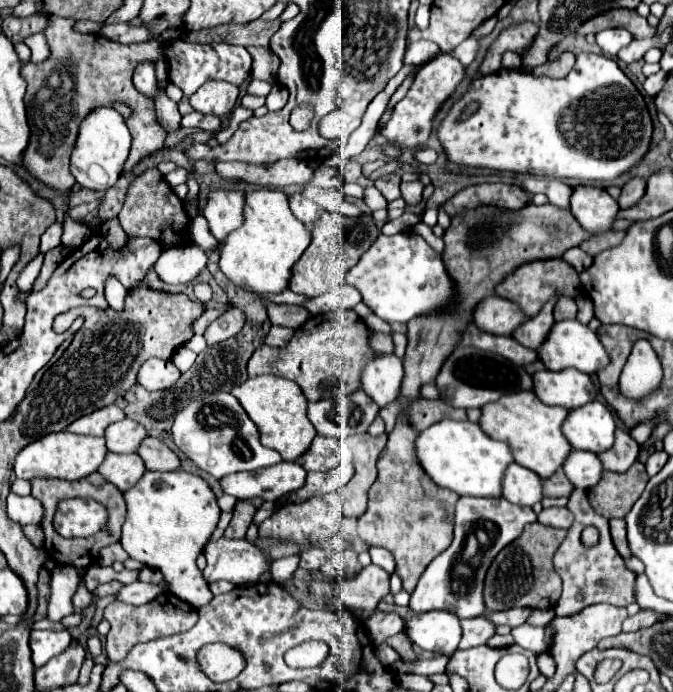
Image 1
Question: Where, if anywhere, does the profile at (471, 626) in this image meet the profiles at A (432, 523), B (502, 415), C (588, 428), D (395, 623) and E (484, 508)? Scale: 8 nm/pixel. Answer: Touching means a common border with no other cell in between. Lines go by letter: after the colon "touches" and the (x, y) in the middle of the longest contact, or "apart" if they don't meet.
A: apart
B: apart
C: apart
D: apart
E: touches (473, 617)

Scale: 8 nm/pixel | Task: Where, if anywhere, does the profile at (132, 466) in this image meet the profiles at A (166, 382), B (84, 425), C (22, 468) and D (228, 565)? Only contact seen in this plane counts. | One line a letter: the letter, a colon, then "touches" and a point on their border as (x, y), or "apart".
A: apart
B: apart
C: touches (102, 461)
D: apart

